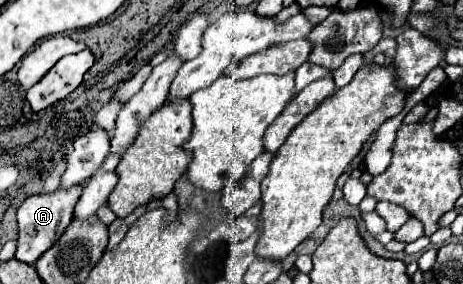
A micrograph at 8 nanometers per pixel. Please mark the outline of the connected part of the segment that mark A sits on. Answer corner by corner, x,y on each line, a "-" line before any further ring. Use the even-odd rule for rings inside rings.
84,183
82,185
74,185
70,189
56,189
54,193
38,193
28,197
20,209
18,209
18,251
16,251
16,259
24,261
24,263
36,263
38,257
48,251
54,241
64,233
64,229
68,227
68,223
74,219
74,205
78,203
80,195
82,195

